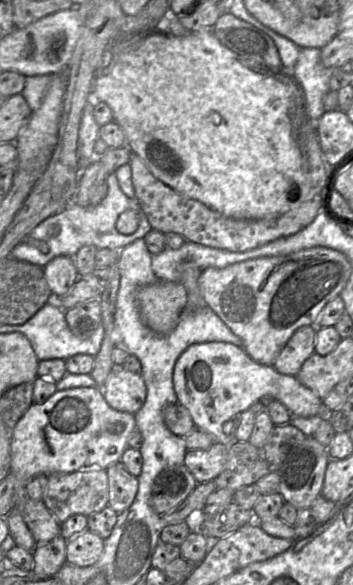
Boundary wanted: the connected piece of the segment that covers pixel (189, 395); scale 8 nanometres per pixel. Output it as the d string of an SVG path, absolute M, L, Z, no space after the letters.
M225 342L198 343L189 346L178 358L173 370L173 386L178 402L191 414L196 428L209 433L215 443L230 446L236 441L236 430L241 413L261 398L270 396L286 406L293 416L311 417L318 414L323 400L311 389L304 386L296 376L284 375L272 365L262 365L252 360L245 350Z

